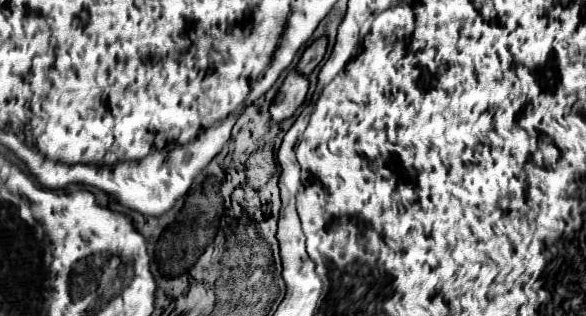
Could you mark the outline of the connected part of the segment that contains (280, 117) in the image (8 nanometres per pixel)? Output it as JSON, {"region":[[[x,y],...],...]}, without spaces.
{"region":[[[293,69],[287,75],[287,79],[283,81],[283,85],[281,85],[279,93],[275,95],[273,103],[269,105],[271,125],[277,125],[277,123],[289,119],[297,111],[297,107],[305,101],[307,87],[309,87],[309,81],[301,79],[301,75],[297,75],[297,71]]]}

